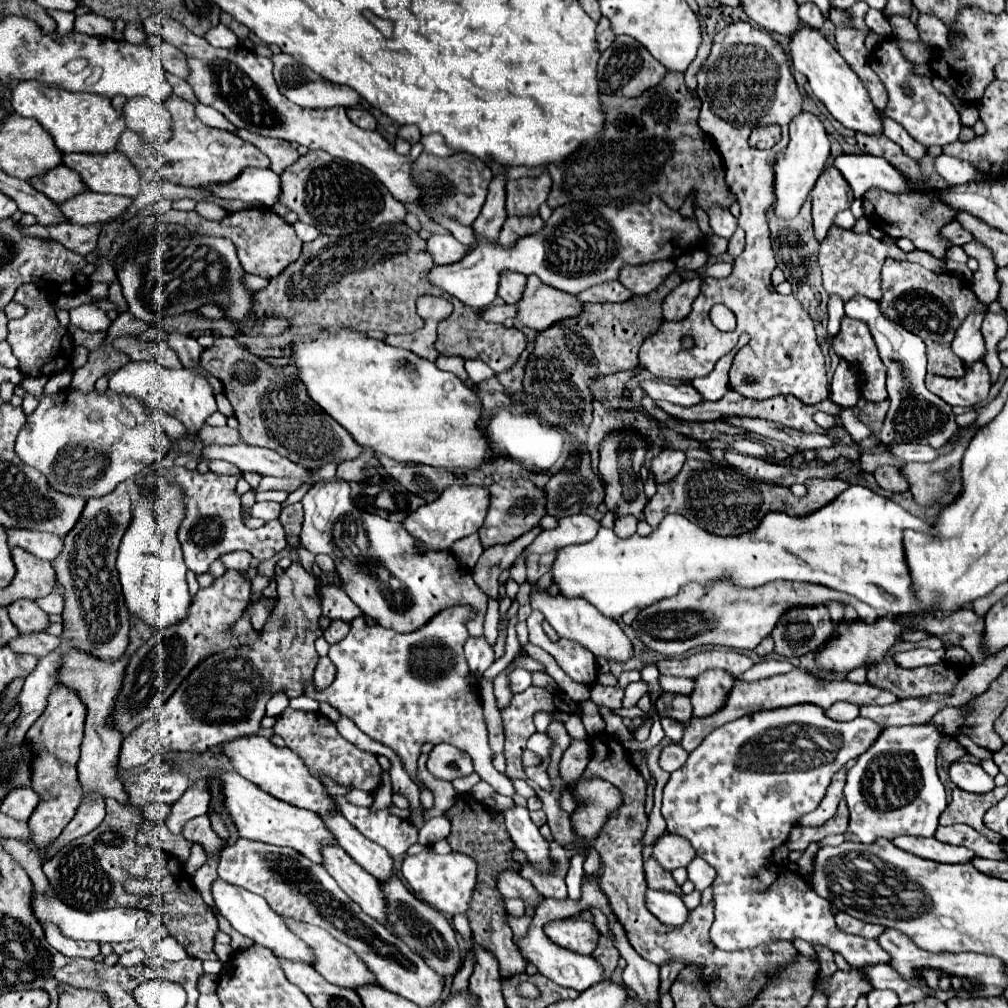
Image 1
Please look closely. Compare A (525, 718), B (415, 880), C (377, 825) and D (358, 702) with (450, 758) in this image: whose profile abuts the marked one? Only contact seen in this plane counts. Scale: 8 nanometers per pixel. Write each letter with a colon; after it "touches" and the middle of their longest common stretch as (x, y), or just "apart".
A: apart
B: apart
C: apart
D: touches (461, 750)

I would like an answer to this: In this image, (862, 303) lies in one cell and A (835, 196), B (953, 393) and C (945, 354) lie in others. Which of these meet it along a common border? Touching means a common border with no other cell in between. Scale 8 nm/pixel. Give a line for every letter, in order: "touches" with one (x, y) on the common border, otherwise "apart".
A: apart
B: touches (933, 392)
C: touches (907, 330)

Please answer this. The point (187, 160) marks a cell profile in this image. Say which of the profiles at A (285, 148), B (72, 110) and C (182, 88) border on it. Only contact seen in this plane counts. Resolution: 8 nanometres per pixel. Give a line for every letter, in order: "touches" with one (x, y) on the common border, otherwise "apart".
A: touches (253, 146)
B: touches (118, 138)
C: touches (183, 98)

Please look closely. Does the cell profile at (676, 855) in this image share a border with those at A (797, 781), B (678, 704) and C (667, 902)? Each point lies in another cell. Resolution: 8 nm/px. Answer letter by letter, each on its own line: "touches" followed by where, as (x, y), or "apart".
A: touches (684, 838)
B: apart
C: apart

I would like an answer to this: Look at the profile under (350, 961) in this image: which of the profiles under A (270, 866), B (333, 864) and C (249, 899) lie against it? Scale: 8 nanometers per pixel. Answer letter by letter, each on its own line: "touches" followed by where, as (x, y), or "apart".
A: touches (337, 940)
B: apart
C: touches (298, 937)

